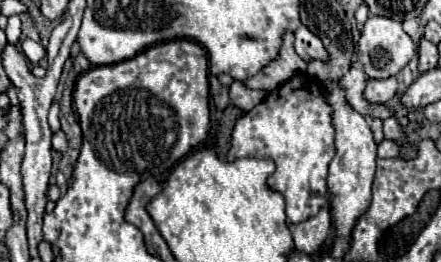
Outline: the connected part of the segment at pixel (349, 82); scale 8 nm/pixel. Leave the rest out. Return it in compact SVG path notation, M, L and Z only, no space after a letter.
M350 67L350 71L336 81L342 89L344 89L344 95L346 95L346 103L350 103L358 113L362 115L372 115L372 117L380 117L380 119L386 119L390 117L392 113L382 107L382 105L370 105L366 103L364 99L364 87L366 87L366 73L358 67Z

